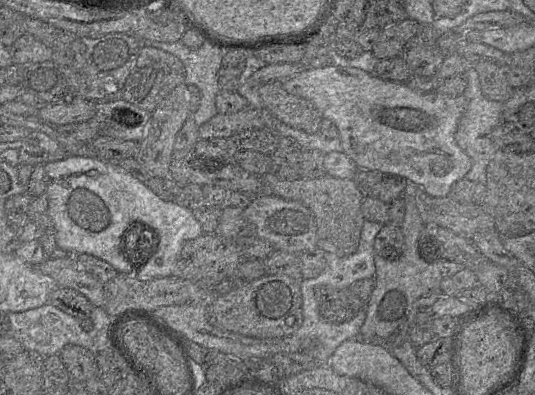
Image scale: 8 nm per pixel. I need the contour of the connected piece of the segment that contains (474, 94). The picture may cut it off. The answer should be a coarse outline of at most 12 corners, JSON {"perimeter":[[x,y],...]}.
{"perimeter":[[475,67],[464,73],[465,111],[455,140],[470,158],[465,179],[486,185],[492,131],[503,103],[487,99]]}

